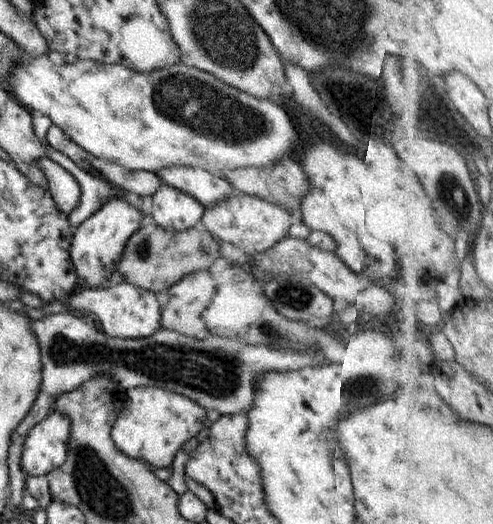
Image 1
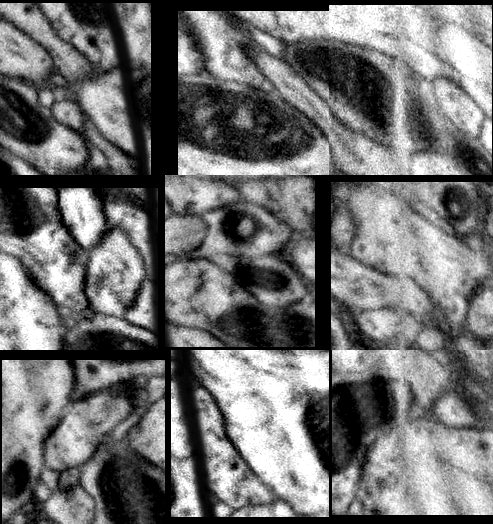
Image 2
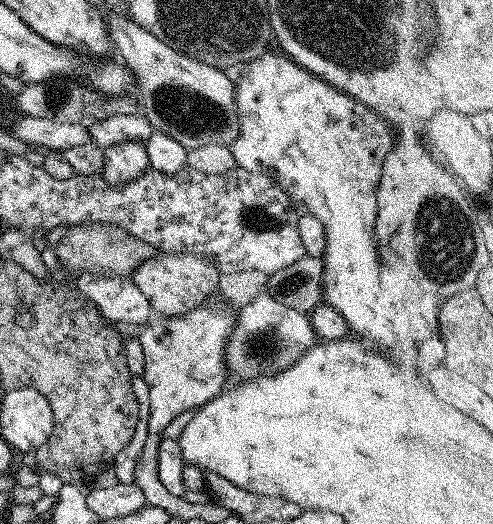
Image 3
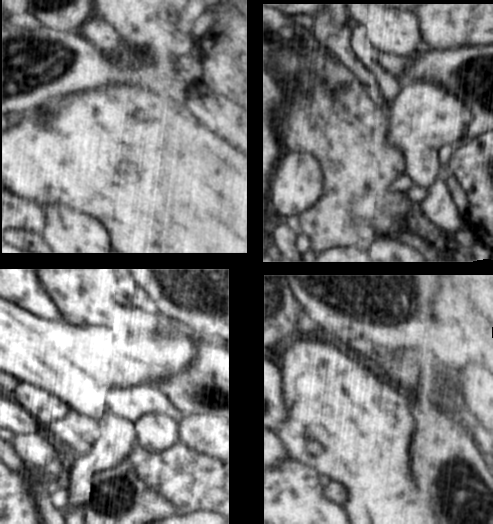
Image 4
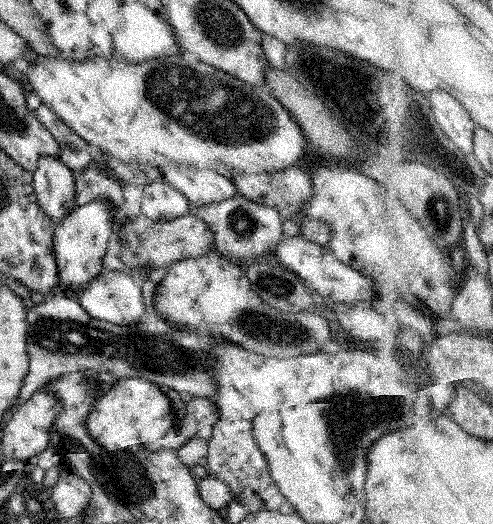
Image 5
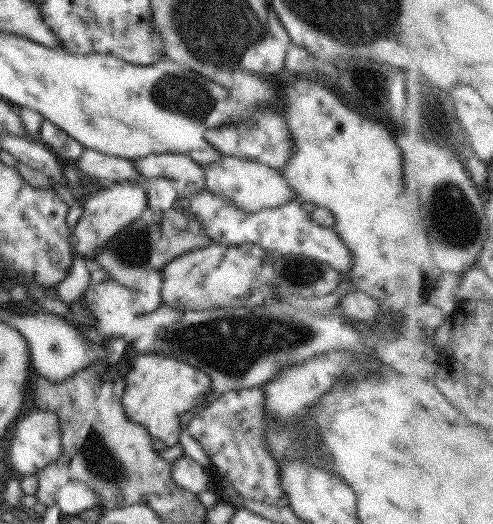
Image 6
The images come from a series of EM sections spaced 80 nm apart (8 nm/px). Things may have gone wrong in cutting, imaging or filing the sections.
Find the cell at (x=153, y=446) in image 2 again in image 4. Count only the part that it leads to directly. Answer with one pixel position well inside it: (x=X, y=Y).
(x=422, y=118)

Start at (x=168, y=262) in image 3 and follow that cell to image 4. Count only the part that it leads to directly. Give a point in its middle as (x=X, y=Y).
(x=472, y=16)

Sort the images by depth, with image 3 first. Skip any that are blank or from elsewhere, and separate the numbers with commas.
3, 4, 6, 1, 5, 2

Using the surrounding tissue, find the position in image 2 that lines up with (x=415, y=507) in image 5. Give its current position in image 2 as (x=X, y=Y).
(x=399, y=499)

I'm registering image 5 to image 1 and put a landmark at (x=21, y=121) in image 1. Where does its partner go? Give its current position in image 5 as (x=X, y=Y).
(x=10, y=104)

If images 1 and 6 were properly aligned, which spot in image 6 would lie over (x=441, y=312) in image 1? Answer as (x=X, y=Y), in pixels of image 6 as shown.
(x=444, y=314)

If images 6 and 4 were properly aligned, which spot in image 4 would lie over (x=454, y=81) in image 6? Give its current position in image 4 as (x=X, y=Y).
(x=467, y=354)

